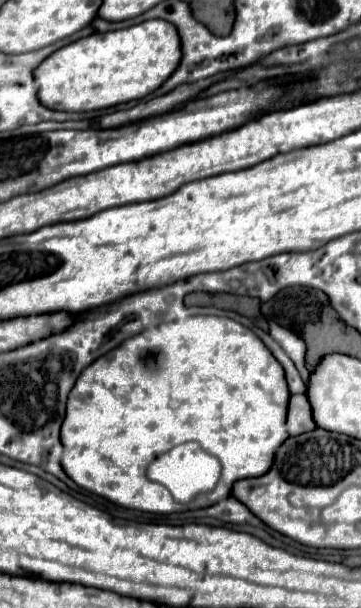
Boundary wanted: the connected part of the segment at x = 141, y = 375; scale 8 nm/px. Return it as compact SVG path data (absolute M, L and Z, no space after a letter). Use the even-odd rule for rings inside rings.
M195 315L195 317L187 317L183 321L163 323L163 325L155 327L155 329L149 329L149 331L143 331L139 335L129 337L119 347L111 349L109 353L105 353L103 357L99 357L97 361L93 361L89 367L85 367L81 371L79 379L75 381L75 385L73 385L73 389L69 393L67 409L65 409L65 419L63 419L63 425L61 425L61 443L63 443L61 467L79 487L83 487L83 489L87 489L87 491L91 491L95 495L101 495L103 499L107 499L107 501L111 501L115 505L127 507L127 509L149 511L149 513L175 513L175 511L209 507L209 505L229 497L231 495L231 487L233 487L235 481L247 479L247 477L257 477L257 475L265 473L271 467L271 457L275 455L275 449L281 445L281 441L287 439L287 429L285 429L287 397L289 397L289 389L287 389L283 367L279 365L279 361L271 355L271 351L263 345L263 341L249 327L237 323L237 321L229 319L229 317L215 317L215 315ZM187 441L197 441L207 453L211 453L211 455L215 455L219 459L219 463L221 463L221 477L219 477L219 483L215 485L213 491L201 493L201 495L197 495L189 503L177 503L163 485L153 483L153 481L147 479L147 467L159 455L167 453L175 445L187 443Z

